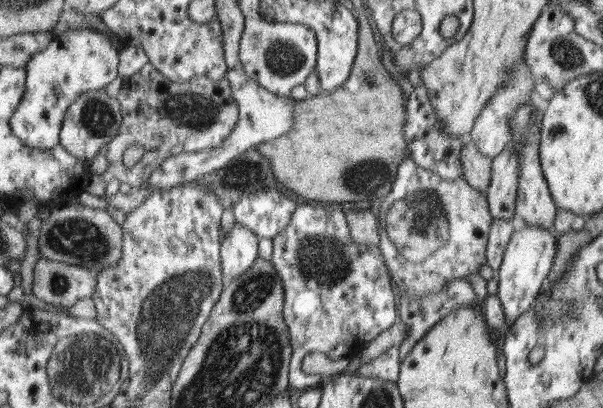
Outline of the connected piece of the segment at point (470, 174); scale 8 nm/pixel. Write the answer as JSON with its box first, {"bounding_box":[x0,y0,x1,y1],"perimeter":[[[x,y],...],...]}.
{"bounding_box":[461,140,493,193],"perimeter":[[[470,140],[461,151],[463,180],[479,193],[487,193],[493,159],[483,155]]]}

